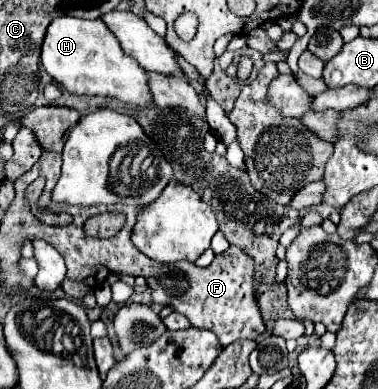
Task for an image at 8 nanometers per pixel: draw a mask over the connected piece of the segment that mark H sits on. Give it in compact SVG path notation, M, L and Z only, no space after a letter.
M74 16L54 18L48 26L40 60L44 70L70 94L116 98L138 108L154 106L146 70L132 56L122 52L118 38L102 20L84 20Z

